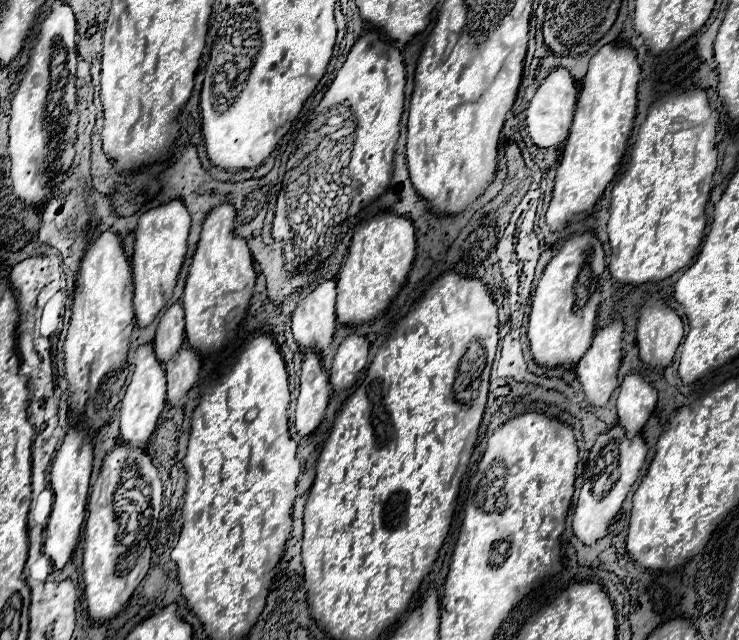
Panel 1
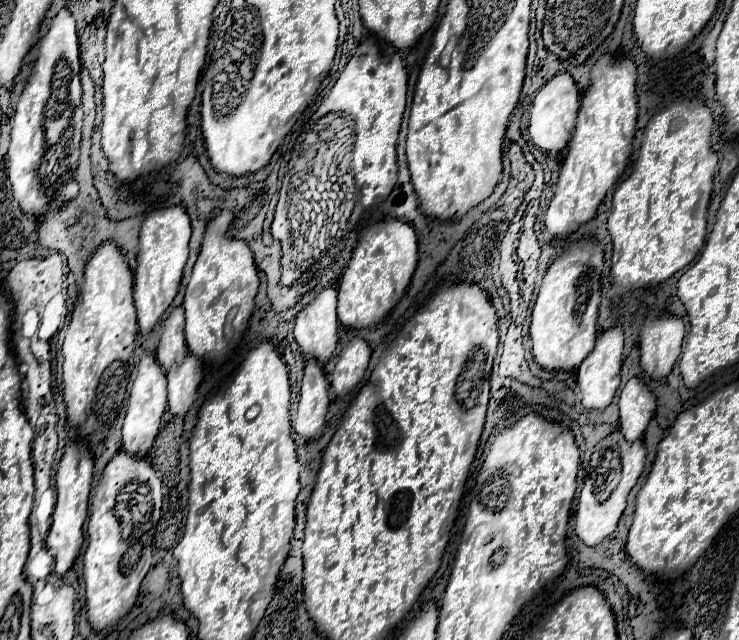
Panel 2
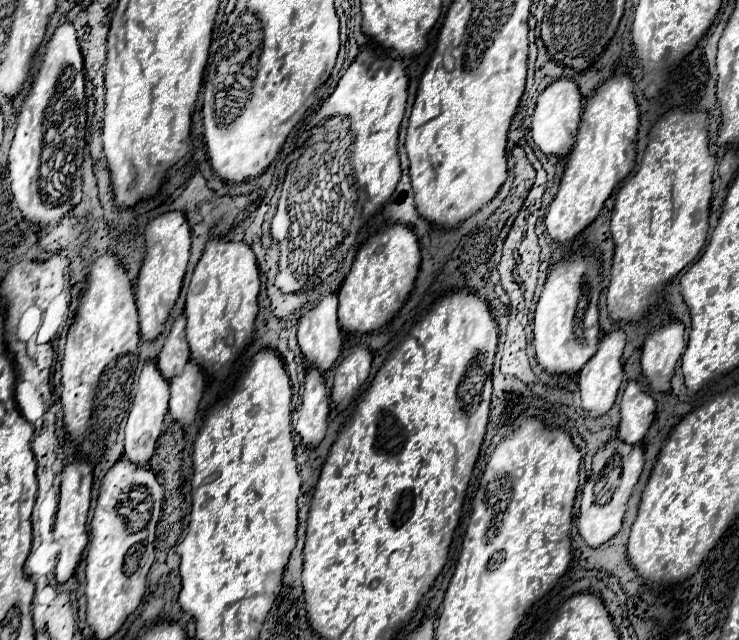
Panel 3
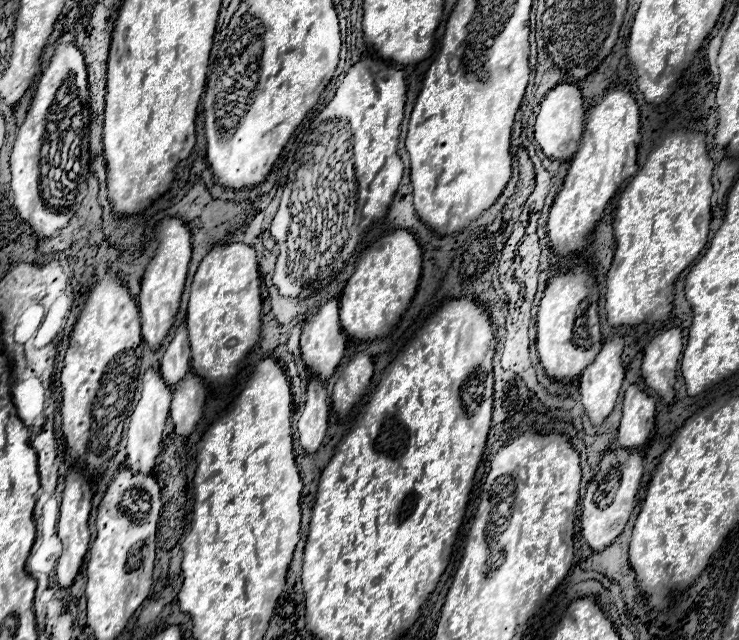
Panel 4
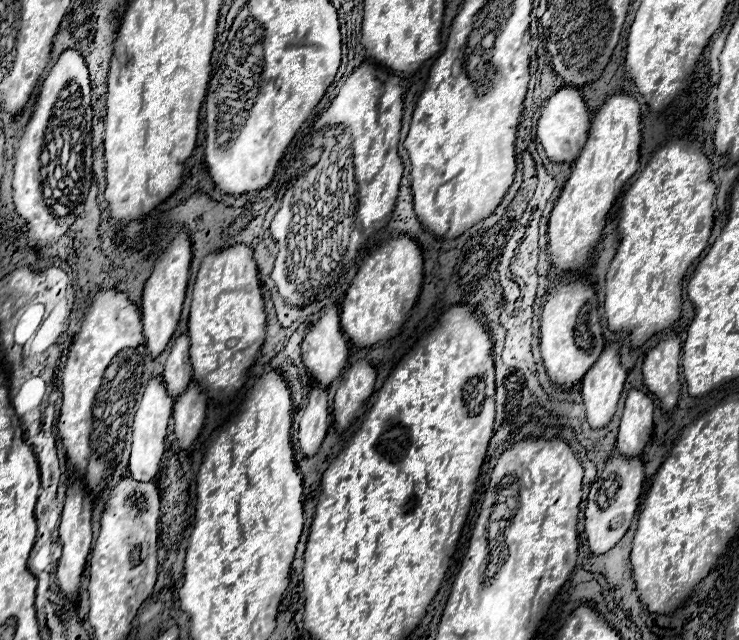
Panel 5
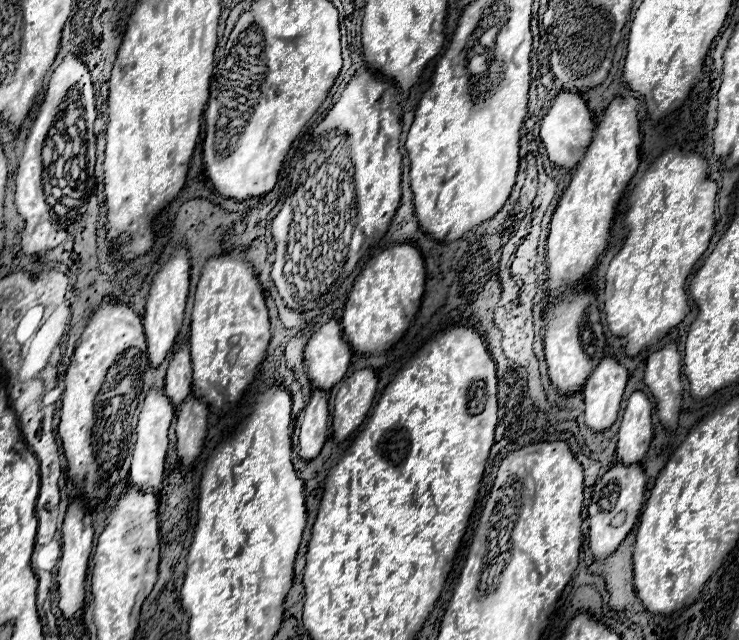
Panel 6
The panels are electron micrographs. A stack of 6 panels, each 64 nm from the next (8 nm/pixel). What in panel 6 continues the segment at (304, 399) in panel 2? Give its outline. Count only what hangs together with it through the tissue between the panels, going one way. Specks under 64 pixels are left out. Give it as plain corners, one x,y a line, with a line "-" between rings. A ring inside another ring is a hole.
314,390
310,404
304,410
300,426
300,456
312,460
320,454
328,436
328,398
322,390

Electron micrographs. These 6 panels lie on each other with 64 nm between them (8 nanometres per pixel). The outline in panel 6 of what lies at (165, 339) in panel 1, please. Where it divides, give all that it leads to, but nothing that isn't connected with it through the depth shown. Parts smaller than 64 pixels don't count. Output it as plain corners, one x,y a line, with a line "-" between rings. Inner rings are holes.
182,342
174,352
168,372
166,372
166,386
164,392
174,406
180,406
182,400
192,392
192,364
190,364
190,348
188,342

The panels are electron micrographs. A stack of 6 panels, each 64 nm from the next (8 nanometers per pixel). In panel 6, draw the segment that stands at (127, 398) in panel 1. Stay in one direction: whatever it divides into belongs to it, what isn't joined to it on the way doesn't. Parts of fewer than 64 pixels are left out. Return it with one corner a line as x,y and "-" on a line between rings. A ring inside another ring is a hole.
150,388
144,398
144,406
138,414
138,424
136,424
136,444
134,444
132,466
130,466
130,476
128,476
132,484
160,492
162,476
164,476
164,458
168,450
168,428
170,428
172,418
174,418
174,406
170,404
170,398
164,394
164,390

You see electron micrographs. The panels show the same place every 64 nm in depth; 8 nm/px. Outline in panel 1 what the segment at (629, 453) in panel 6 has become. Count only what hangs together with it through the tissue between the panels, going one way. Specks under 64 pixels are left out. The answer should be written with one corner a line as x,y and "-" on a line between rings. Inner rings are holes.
630,372
620,384
620,394
616,400
618,422
624,426
626,434
640,434
646,420
656,406
656,390
640,374

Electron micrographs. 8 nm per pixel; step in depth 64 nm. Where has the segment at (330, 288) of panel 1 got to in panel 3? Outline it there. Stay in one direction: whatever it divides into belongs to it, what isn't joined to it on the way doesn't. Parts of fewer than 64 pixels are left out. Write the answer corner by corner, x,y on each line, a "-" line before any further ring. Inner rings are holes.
328,294
298,320
296,338
302,356
310,366
318,366
322,372
326,372
336,362
342,350
336,308
336,294

